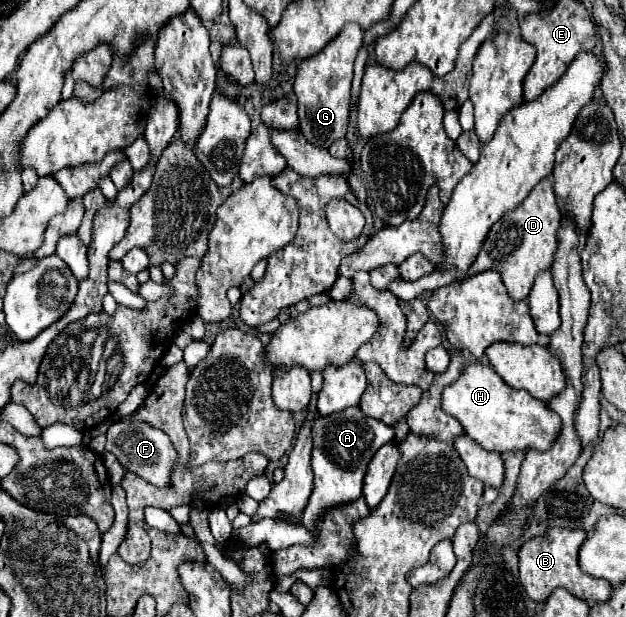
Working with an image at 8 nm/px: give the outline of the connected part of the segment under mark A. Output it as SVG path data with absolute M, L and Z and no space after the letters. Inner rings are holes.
M348 407L340 413L318 417L318 421L314 421L312 433L314 433L314 451L312 451L314 491L298 521L298 525L306 527L308 531L318 529L328 511L354 503L356 499L362 497L368 463L372 461L380 445L394 441L394 427L386 425L380 419L366 417L358 407Z

